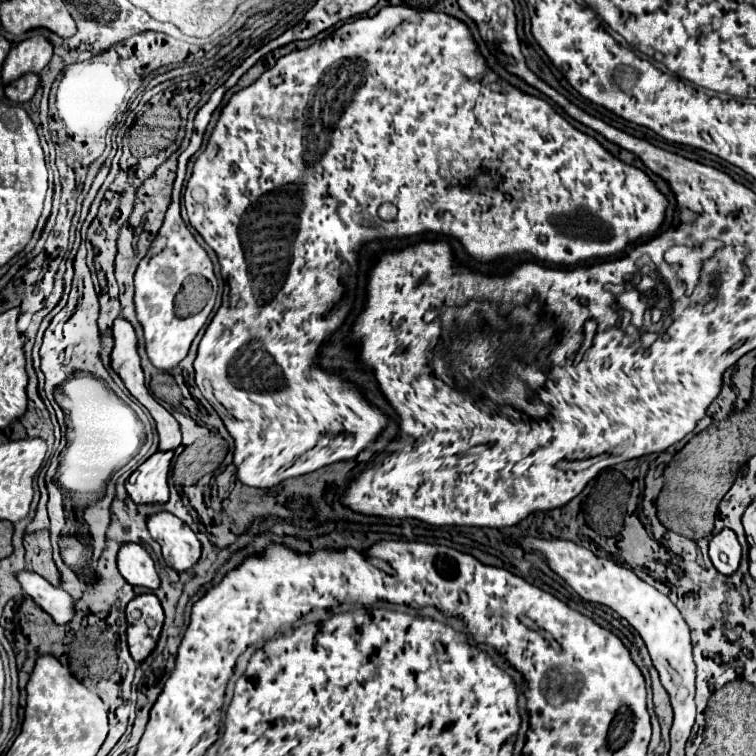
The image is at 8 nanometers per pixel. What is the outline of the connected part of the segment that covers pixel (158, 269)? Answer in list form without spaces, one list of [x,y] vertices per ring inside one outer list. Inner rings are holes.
[[[219,86],[211,94],[211,98],[207,100],[207,104],[201,108],[201,112],[195,114],[195,132],[191,136],[189,146],[179,156],[177,180],[173,184],[171,206],[167,210],[165,222],[163,222],[161,230],[157,232],[157,236],[155,236],[151,248],[149,248],[149,254],[139,262],[139,268],[135,272],[135,310],[137,310],[137,320],[141,322],[141,326],[145,330],[147,356],[153,362],[153,366],[157,366],[159,370],[171,370],[171,368],[175,368],[187,356],[195,334],[205,324],[207,316],[211,314],[211,312],[207,312],[207,314],[201,312],[203,310],[203,304],[209,302],[211,296],[217,296],[213,264],[211,264],[207,252],[199,246],[199,242],[195,240],[195,236],[191,234],[191,230],[181,220],[181,214],[179,214],[179,196],[181,196],[181,184],[183,184],[183,178],[185,178],[187,162],[200,149],[205,128],[207,128],[207,124],[211,120],[211,114],[221,104],[224,94],[227,91],[225,86]],[[195,308],[199,312],[195,312]],[[189,310],[195,312],[195,314],[189,316]]]

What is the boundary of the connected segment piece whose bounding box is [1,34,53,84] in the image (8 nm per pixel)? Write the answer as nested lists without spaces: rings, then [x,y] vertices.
[[[31,36],[11,48],[7,62],[3,64],[1,78],[5,84],[17,80],[25,72],[41,72],[53,56],[53,44],[45,36]]]

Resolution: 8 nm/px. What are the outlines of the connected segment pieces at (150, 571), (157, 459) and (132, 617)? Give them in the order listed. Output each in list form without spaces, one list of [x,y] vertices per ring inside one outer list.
[[[125,542],[119,548],[117,556],[119,572],[121,576],[135,586],[147,586],[147,588],[157,588],[159,586],[159,576],[153,564],[153,558],[149,552],[137,544],[137,542]]]
[[[157,450],[127,478],[125,488],[133,498],[133,502],[151,504],[151,502],[169,500],[167,474],[169,474],[171,458],[173,458],[173,452]]]
[[[139,594],[127,604],[127,642],[135,662],[141,662],[155,648],[161,626],[163,608],[155,594]]]

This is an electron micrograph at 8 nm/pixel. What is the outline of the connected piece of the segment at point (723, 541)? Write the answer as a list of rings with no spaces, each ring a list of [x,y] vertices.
[[[723,528],[709,540],[709,556],[713,566],[725,576],[733,574],[739,568],[741,546],[731,528]]]

